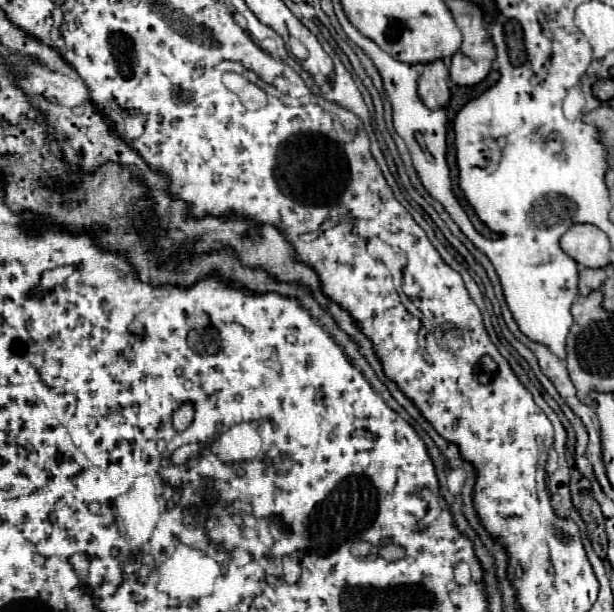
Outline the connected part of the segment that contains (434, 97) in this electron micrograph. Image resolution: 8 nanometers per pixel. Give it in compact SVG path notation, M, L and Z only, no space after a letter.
M443 60L425 64L423 74L419 78L419 98L431 110L443 108L449 102L449 98L451 98L449 70Z

